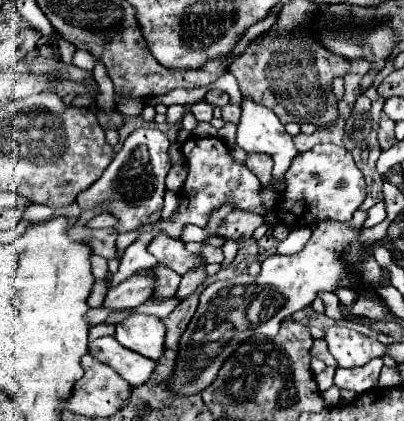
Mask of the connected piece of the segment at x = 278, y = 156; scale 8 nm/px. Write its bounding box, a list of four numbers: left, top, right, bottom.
[235,95,299,181]

